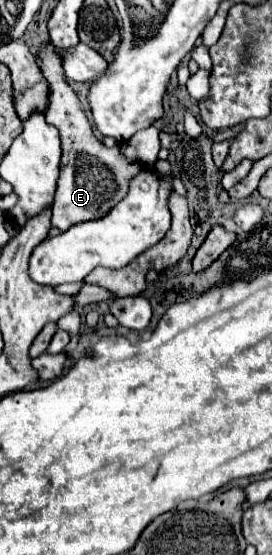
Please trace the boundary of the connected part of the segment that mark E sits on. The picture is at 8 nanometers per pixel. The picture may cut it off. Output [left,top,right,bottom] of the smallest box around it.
[38,41,144,231]

